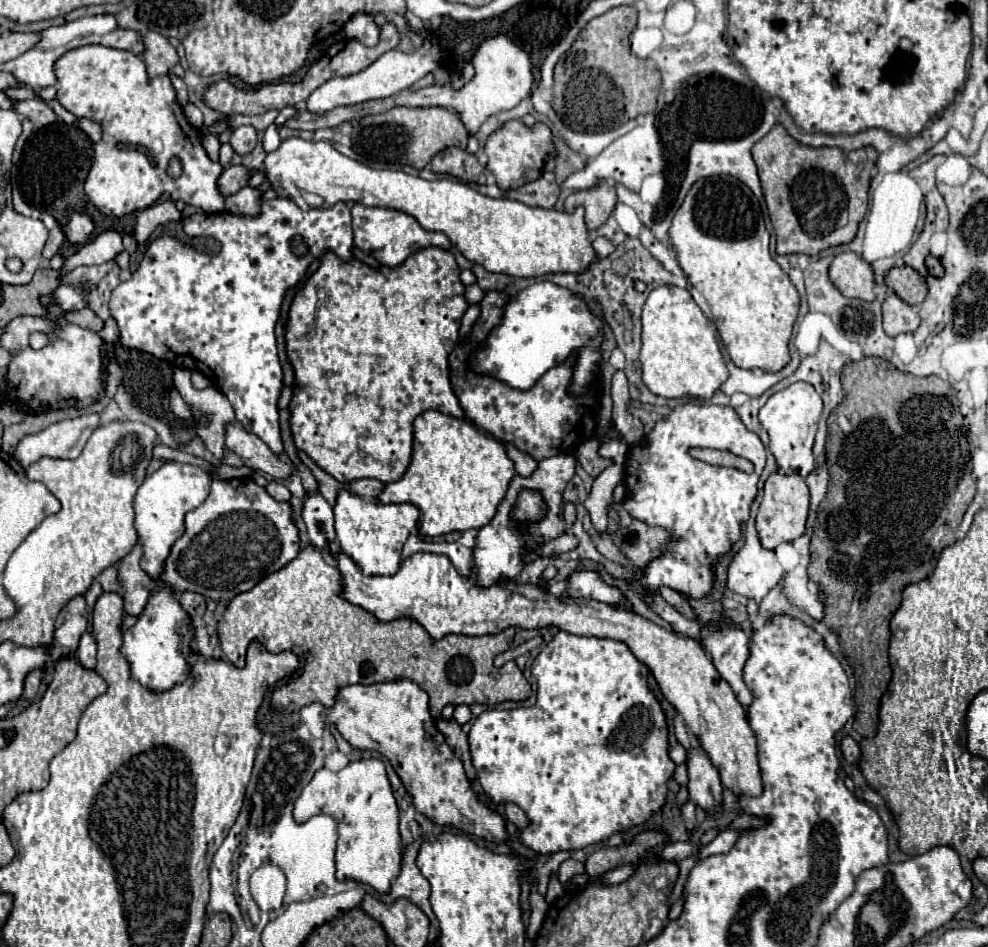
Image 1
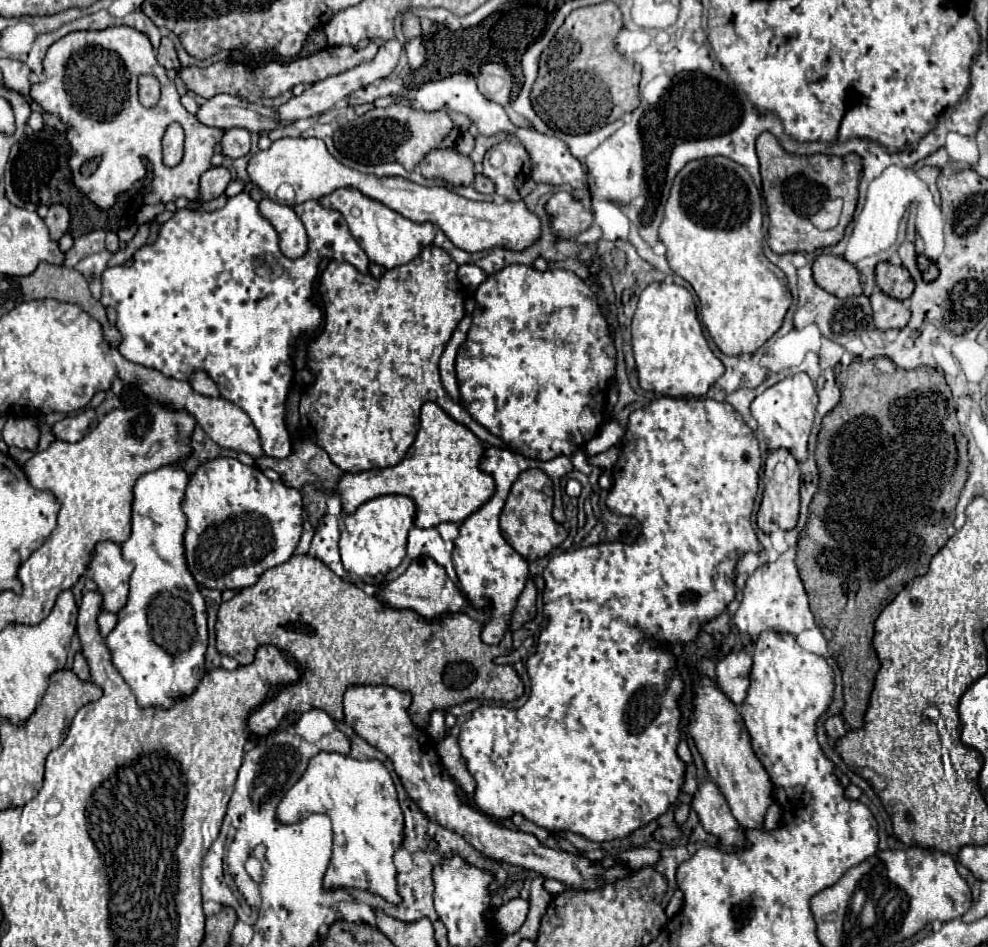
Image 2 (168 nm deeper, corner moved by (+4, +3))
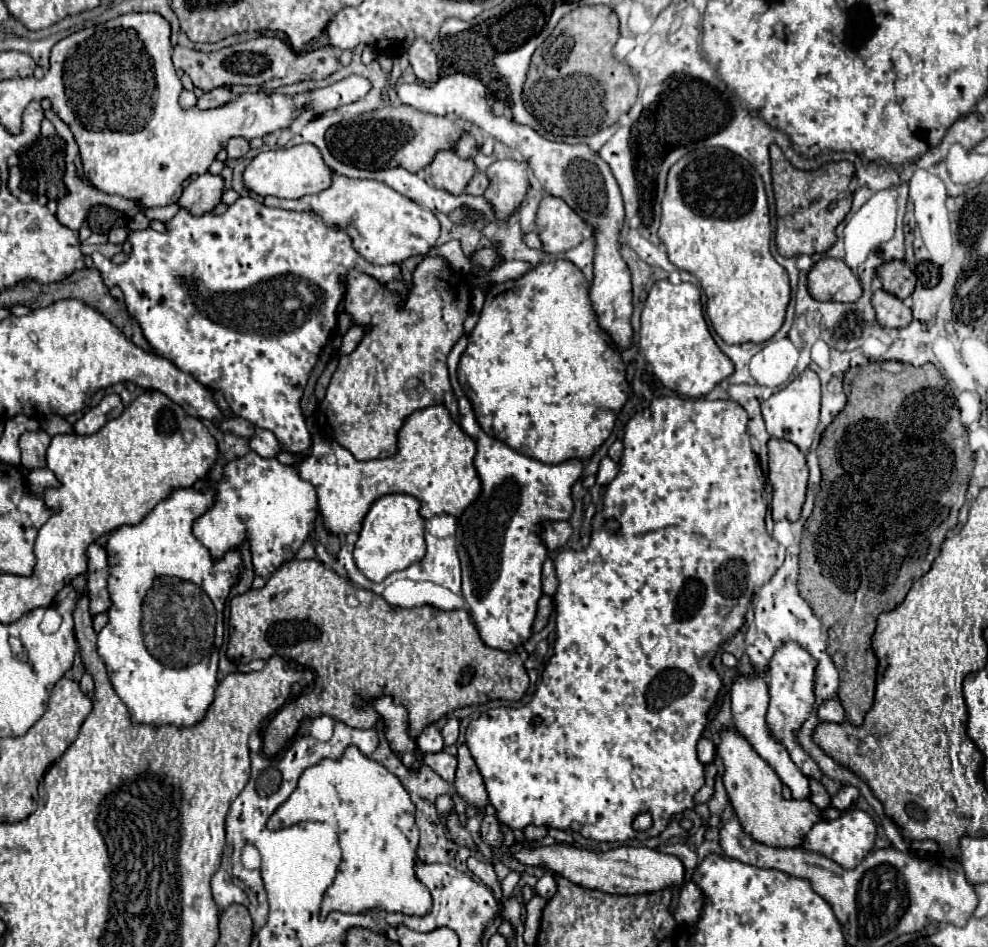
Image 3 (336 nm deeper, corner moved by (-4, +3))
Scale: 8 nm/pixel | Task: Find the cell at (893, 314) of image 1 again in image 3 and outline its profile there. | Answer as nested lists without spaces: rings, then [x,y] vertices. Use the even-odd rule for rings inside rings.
[[[883,289],[873,293],[873,309],[877,313],[879,325],[883,327],[907,327],[913,321],[911,309],[905,307],[901,299]]]

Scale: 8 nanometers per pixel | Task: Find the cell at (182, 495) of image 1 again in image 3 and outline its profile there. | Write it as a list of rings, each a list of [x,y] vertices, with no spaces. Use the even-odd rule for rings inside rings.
[[[173,489],[173,493],[155,505],[139,525],[121,527],[109,537],[109,591],[113,607],[107,611],[109,623],[101,629],[97,647],[117,695],[129,707],[133,723],[187,727],[201,721],[201,715],[205,715],[213,701],[219,647],[223,643],[223,609],[239,573],[241,559],[239,551],[231,551],[225,559],[213,563],[209,551],[195,539],[191,531],[193,519],[203,515],[211,505],[213,491],[199,493],[195,489]]]

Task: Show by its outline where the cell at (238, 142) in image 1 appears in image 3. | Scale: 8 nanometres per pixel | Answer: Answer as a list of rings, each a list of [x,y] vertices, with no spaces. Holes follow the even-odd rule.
[[[233,137],[229,143],[227,143],[227,153],[229,153],[229,159],[241,159],[247,155],[247,151],[251,149],[249,147],[249,141],[243,139],[243,137]]]

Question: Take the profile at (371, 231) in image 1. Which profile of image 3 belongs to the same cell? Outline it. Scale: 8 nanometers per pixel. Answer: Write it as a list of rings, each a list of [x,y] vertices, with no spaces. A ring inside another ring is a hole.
[[[337,173],[333,175],[333,187],[317,195],[307,195],[297,201],[265,197],[263,203],[267,207],[279,207],[279,209],[317,211],[325,219],[325,223],[339,225],[341,229],[345,229],[353,237],[355,249],[375,265],[391,265],[413,255],[427,255],[431,247],[435,247],[435,241],[439,239],[441,231],[433,211],[419,207],[417,203],[399,195],[391,187],[379,181],[349,179]]]

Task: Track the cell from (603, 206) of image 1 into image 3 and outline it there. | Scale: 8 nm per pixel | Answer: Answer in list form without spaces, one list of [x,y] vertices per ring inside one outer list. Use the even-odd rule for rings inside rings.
[[[543,197],[537,213],[537,229],[543,241],[543,251],[557,255],[577,247],[583,241],[585,225],[587,223],[561,197]]]

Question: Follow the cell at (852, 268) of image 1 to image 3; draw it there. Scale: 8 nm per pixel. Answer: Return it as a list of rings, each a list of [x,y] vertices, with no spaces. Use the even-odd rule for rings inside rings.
[[[819,259],[809,271],[809,291],[819,301],[853,303],[861,297],[859,277],[841,259]]]

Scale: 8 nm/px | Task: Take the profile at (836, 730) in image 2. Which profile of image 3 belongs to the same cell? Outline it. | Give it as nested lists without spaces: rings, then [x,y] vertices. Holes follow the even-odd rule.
[[[833,699],[833,703],[823,703],[819,707],[819,719],[829,721],[829,723],[843,723],[845,721],[845,711],[843,711],[839,699]]]

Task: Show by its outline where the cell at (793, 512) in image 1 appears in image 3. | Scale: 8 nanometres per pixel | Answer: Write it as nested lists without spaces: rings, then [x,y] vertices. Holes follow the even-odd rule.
[[[769,441],[769,471],[773,485],[773,521],[797,521],[805,503],[807,465],[805,455],[789,441]]]

